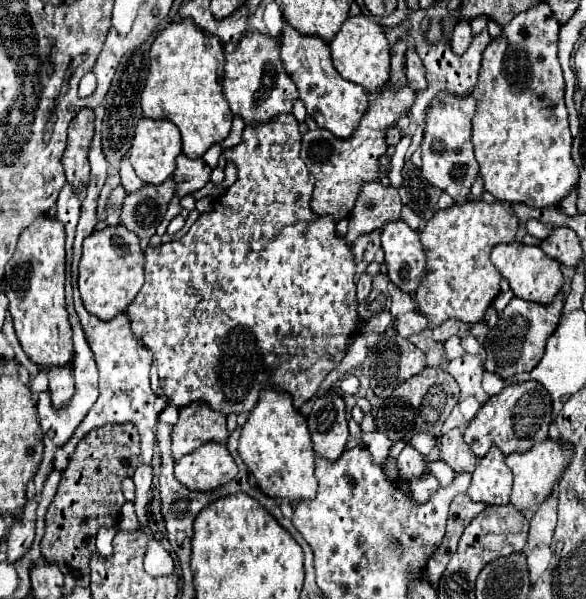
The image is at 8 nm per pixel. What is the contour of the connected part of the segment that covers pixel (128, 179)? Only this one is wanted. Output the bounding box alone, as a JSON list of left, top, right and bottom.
[119,158,145,192]

